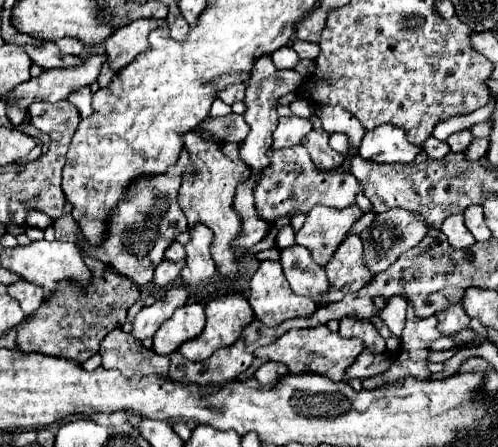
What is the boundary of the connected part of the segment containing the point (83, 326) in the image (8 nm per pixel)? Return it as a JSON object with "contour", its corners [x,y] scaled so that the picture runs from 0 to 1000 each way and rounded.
{"contour":[[[167,562],[167,570],[171,570],[171,588],[187,606],[187,633],[183,633],[183,642],[175,642],[175,651],[159,651],[159,642],[118,642],[118,651],[102,655],[102,664],[98,664],[102,678],[86,678],[74,691],[74,700],[58,705],[54,718],[38,732],[34,772],[38,772],[42,785],[54,785],[54,790],[70,785],[70,790],[90,790],[90,794],[102,794],[102,799],[127,799],[127,803],[139,803],[139,808],[151,808],[151,812],[167,812],[183,794],[195,790],[203,758],[223,736],[243,732],[251,723],[255,691],[283,669],[283,655],[279,655],[275,638],[263,624],[255,624],[255,620],[223,606],[215,593],[207,593],[199,584],[175,575],[171,562]]]}

